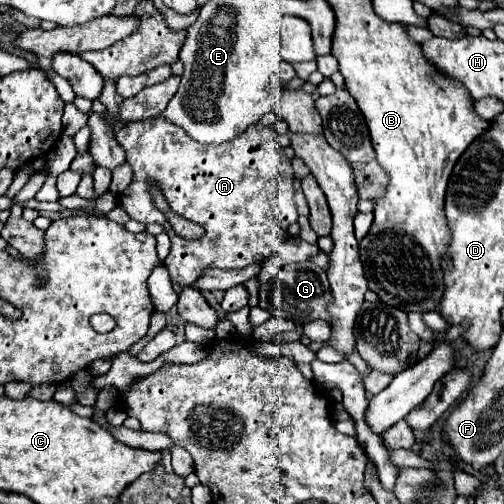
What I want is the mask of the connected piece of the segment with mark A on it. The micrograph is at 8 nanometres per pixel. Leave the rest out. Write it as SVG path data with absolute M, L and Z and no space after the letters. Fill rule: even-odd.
M153 118L145 122L133 122L115 132L117 142L125 148L127 162L133 170L133 182L129 188L119 196L121 206L127 210L127 214L133 220L139 220L143 224L157 222L163 224L169 238L171 238L171 252L165 258L163 266L169 270L169 276L173 282L181 286L193 286L205 268L221 268L221 270L233 270L233 268L245 268L253 262L265 260L273 256L283 240L287 240L287 228L297 222L299 214L293 204L293 170L291 162L279 152L275 146L277 134L273 128L259 124L253 124L247 128L241 136L235 136L229 142L223 144L199 144L195 142L183 128L177 128L177 124L165 120L165 118ZM151 182L157 184L157 188L163 192L169 208L203 226L203 236L197 240L181 238L173 232L171 224L167 222L167 216L155 206L151 196Z

